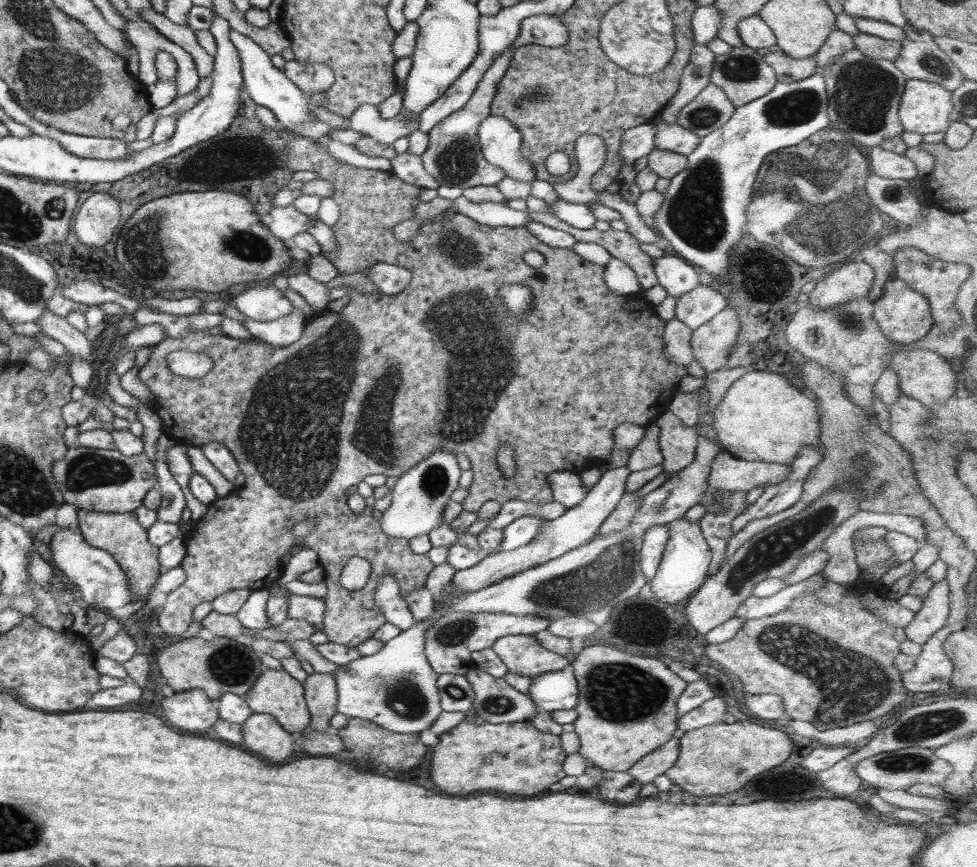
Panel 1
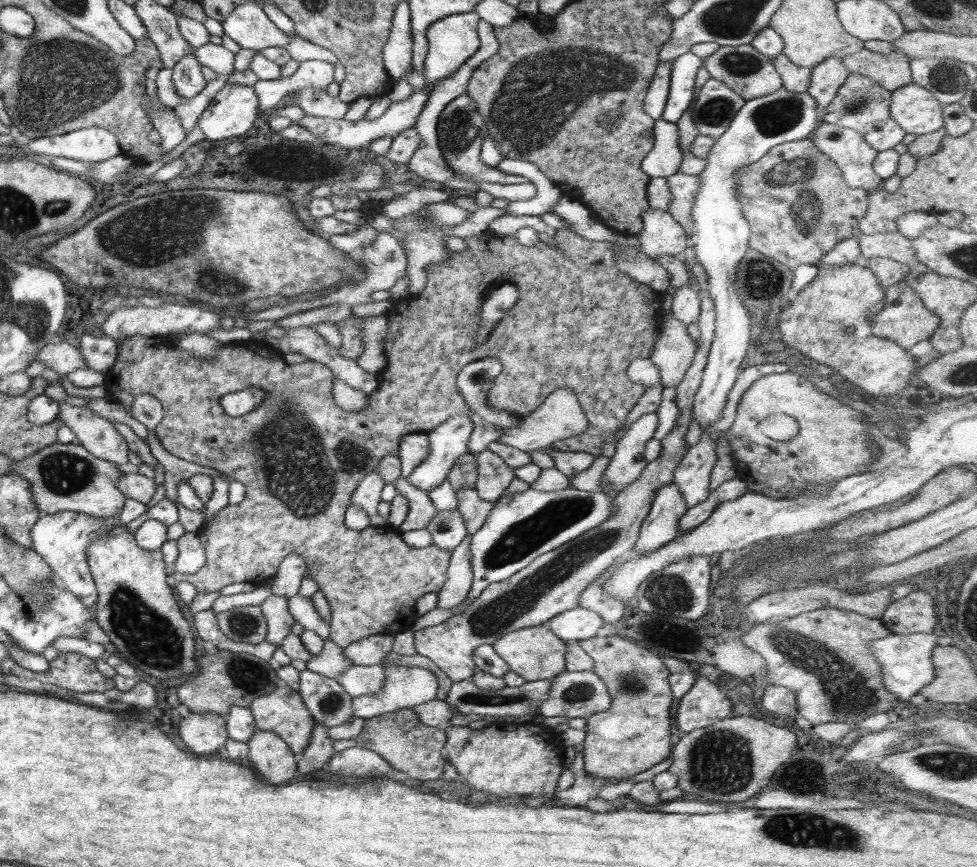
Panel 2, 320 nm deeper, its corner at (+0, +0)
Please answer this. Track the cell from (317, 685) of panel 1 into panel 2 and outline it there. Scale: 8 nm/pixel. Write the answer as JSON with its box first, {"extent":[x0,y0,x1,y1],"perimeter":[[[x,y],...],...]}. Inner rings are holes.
{"extent":[295,721,334,775],"perimeter":[[[315,721],[308,746],[295,758],[296,769],[300,775],[312,775],[312,772],[322,769],[324,764],[328,763],[330,758],[334,756],[334,740],[327,735],[327,728],[328,726]]]}

